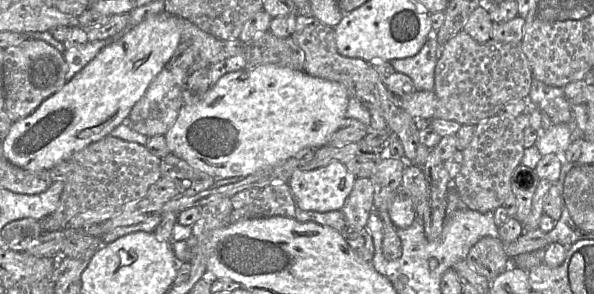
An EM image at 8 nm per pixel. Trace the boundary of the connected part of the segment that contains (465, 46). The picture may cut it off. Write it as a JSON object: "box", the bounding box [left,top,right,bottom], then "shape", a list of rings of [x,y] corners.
{"box":[434,30,532,126],"shape":[[[461,30],[444,44],[442,56],[435,67],[434,80],[434,92],[437,97],[434,118],[476,126],[481,121],[498,114],[507,103],[513,100],[527,100],[531,89],[532,73],[521,42],[505,43],[489,39],[485,43],[478,43]]]}

